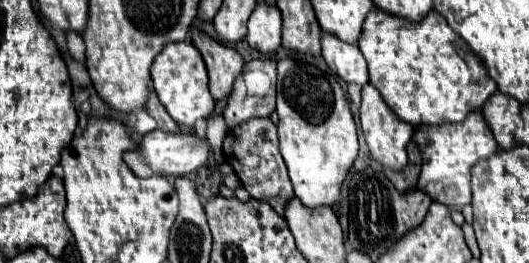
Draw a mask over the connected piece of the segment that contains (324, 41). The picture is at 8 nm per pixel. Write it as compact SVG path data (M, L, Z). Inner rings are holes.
M321 34L321 48L327 66L339 74L347 84L367 84L367 62L363 54L359 54L357 46L347 46L347 42L339 42L329 34Z

